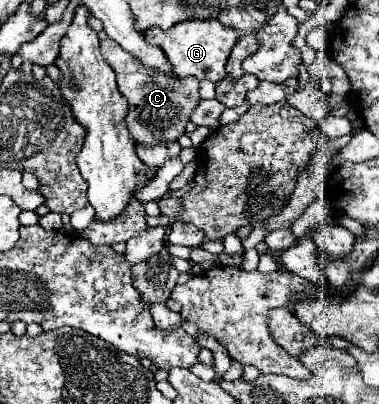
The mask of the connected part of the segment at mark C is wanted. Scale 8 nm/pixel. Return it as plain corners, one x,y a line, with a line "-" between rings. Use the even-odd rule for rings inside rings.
113,39
101,41
101,53
117,73
117,85
121,95
127,97
129,113
125,117
125,125
135,145
155,145
157,141
165,141
165,143
177,141
185,133
185,127
189,123
193,109
201,103
199,79
165,77
153,69
145,69
145,65
137,61
137,57
125,53
125,49
121,49
121,45
117,45

